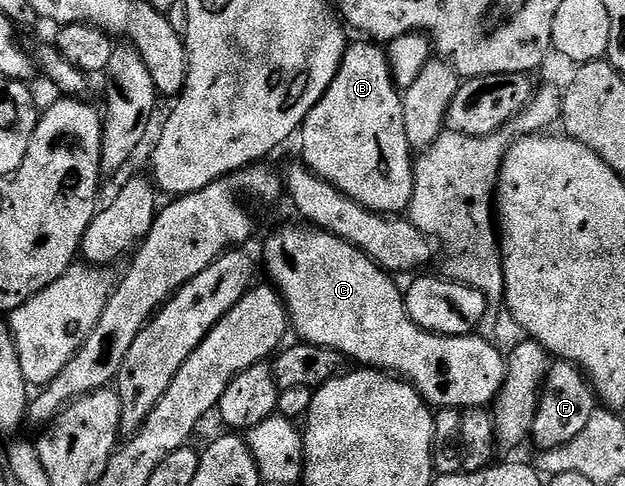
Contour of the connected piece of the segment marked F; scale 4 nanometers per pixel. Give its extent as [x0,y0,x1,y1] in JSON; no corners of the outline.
[532,359,598,449]

